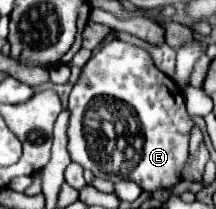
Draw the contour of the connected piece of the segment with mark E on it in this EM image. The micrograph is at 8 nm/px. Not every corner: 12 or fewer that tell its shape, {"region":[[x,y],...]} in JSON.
{"region":[[102,43],[70,157],[148,193],[180,181],[192,119],[144,49]]}

